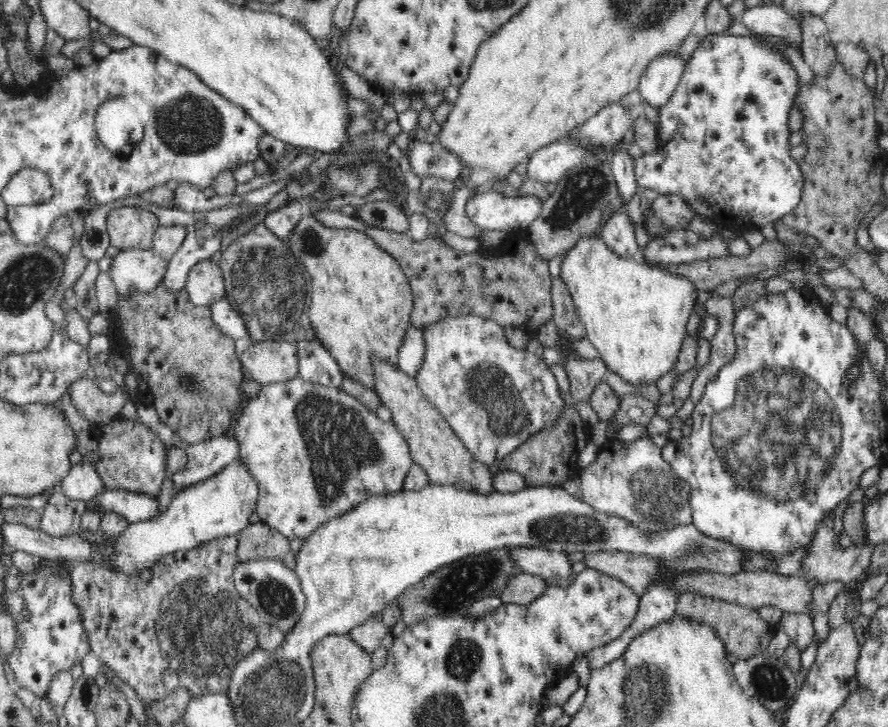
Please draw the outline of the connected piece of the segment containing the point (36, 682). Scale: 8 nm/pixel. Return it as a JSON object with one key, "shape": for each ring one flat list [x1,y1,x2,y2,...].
{"shape":[[37,563,34,573,22,573,19,580,23,608,29,617,15,624,17,638,14,650,5,661,14,672,15,688,26,688,37,698,42,698,50,690,52,678,62,670,70,672,74,662,82,661,91,648,80,619,80,609,72,599,70,575,60,575,58,565,54,563]]}

